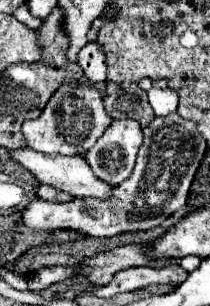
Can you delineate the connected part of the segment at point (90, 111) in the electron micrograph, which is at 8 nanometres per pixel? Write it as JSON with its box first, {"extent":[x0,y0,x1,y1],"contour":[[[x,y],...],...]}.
{"extent":[22,86,112,154],"contour":[[[62,86],[46,104],[38,120],[28,120],[22,126],[22,134],[28,142],[28,148],[44,154],[84,154],[94,146],[94,142],[104,134],[112,124],[112,118],[106,114],[102,96],[94,86]]]}

